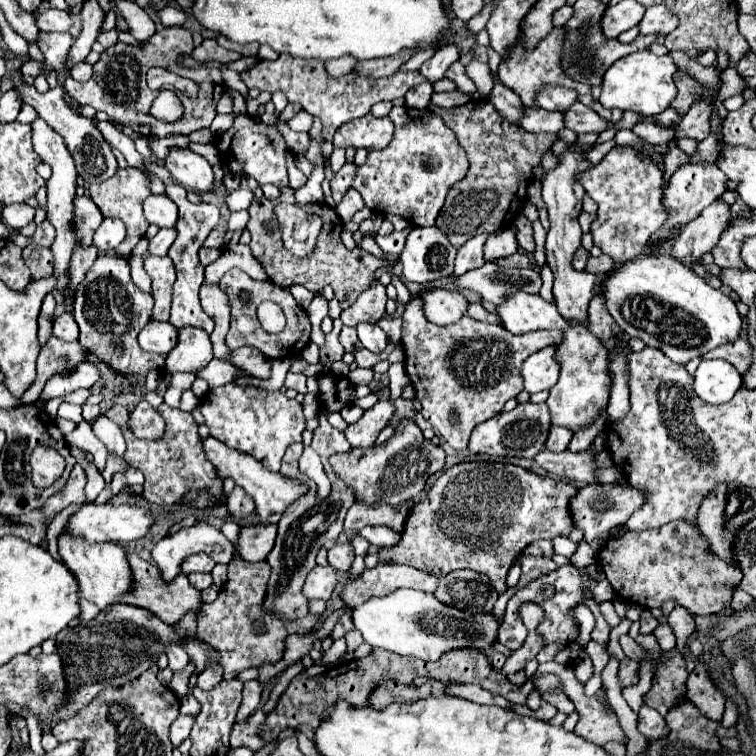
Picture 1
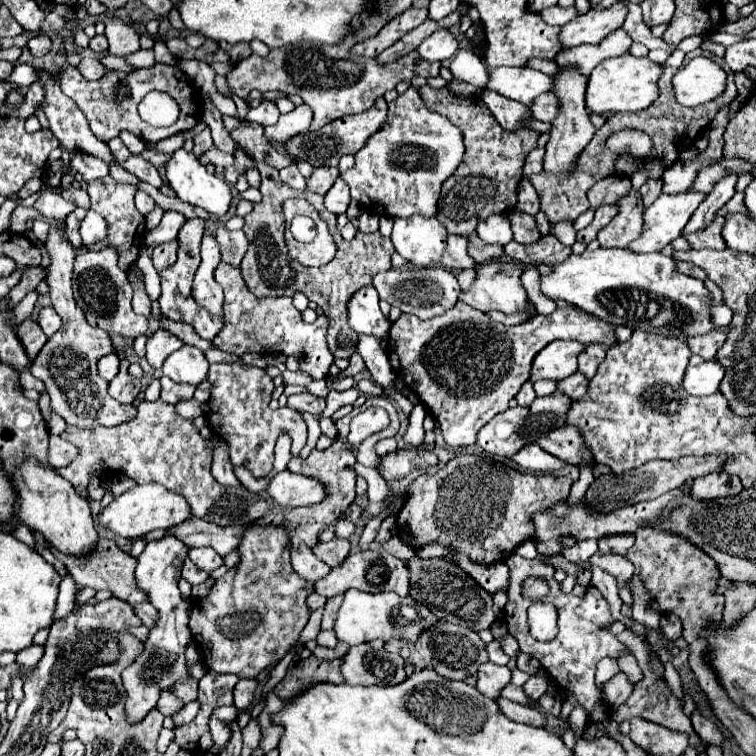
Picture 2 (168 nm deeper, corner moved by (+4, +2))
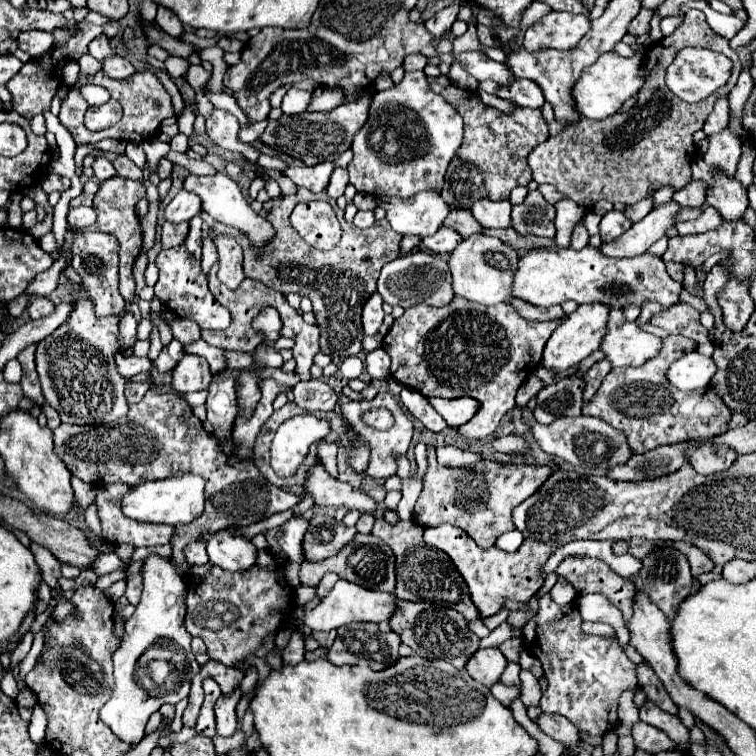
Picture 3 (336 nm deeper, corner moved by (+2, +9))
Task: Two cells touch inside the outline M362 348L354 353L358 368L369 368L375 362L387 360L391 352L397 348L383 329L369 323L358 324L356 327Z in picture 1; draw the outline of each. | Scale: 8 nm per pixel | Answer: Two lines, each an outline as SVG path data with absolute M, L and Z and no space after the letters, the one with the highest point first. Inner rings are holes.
M362 323L357 325L356 330L362 347L369 350L369 352L381 354L387 348L388 336L378 325Z
M387 338L387 348L381 354L373 354L373 352L369 352L366 348L361 348L357 352L354 353L355 362L358 365L358 368L369 368L375 364L375 362L381 362L381 360L387 360L391 352L397 348L396 345L393 344L391 338Z

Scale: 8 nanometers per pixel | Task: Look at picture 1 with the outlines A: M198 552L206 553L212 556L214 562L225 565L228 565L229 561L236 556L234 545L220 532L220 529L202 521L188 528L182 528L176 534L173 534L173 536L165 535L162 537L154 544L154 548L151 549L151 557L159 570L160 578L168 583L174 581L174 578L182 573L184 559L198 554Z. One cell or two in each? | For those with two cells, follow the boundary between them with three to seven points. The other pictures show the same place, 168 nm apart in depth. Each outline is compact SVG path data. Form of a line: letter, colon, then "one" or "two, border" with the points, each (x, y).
A: one

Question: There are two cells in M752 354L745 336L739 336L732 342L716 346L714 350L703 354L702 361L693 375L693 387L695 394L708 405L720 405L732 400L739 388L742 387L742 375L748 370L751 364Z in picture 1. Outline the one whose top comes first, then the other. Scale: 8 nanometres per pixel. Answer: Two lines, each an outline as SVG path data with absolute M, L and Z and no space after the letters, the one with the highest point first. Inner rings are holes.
M739 336L735 340L732 340L732 342L716 346L714 350L703 354L702 360L710 359L723 359L731 363L739 371L739 374L745 374L752 360L748 338Z
M723 359L702 360L692 375L692 390L708 405L729 402L742 387L742 374Z

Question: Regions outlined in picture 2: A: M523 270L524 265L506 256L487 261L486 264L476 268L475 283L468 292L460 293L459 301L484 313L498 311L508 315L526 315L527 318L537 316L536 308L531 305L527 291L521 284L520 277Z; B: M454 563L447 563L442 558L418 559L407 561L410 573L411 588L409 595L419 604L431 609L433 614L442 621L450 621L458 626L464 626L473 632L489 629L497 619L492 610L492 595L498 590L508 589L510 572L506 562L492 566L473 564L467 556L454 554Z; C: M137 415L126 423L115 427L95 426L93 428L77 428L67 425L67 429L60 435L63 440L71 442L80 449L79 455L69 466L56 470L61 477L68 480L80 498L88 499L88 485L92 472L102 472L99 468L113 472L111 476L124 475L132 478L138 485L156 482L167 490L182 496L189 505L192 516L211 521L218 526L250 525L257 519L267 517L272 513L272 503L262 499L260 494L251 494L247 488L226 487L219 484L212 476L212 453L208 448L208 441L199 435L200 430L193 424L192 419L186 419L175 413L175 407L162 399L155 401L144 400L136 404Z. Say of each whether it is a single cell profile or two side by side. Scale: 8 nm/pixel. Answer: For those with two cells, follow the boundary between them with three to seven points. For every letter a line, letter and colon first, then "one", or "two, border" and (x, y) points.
A: one
B: two, border (454, 563), (473, 579), (491, 595)
C: one

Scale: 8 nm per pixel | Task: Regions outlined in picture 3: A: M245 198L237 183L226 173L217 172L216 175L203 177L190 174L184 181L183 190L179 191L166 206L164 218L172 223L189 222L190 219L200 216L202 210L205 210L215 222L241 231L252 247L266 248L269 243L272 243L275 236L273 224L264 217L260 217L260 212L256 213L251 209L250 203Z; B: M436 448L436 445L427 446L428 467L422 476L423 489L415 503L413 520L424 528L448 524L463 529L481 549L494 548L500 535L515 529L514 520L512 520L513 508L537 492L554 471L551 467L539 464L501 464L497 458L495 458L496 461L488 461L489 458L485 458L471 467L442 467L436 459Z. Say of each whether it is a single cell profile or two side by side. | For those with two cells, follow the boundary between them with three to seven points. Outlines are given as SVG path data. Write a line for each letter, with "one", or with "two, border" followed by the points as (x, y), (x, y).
A: two, border (183, 188), (192, 191), (200, 199), (202, 209)
B: one

